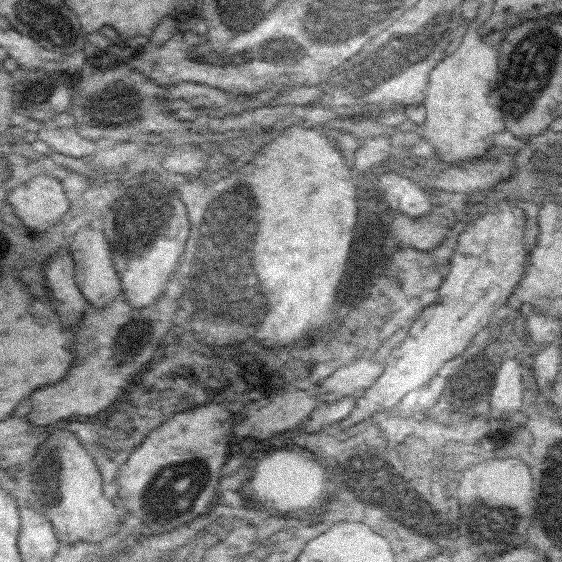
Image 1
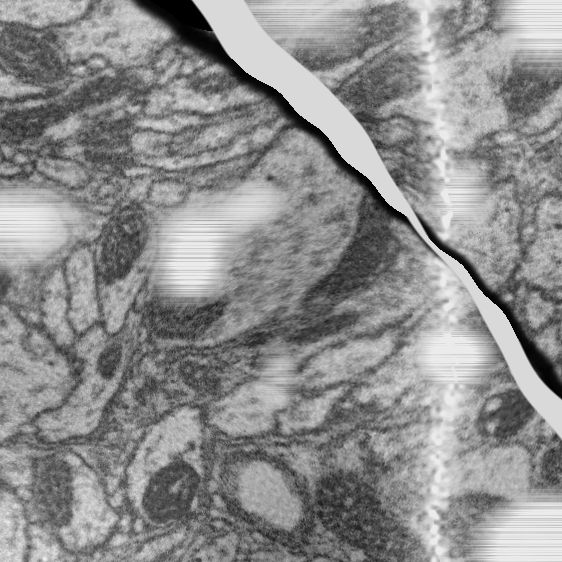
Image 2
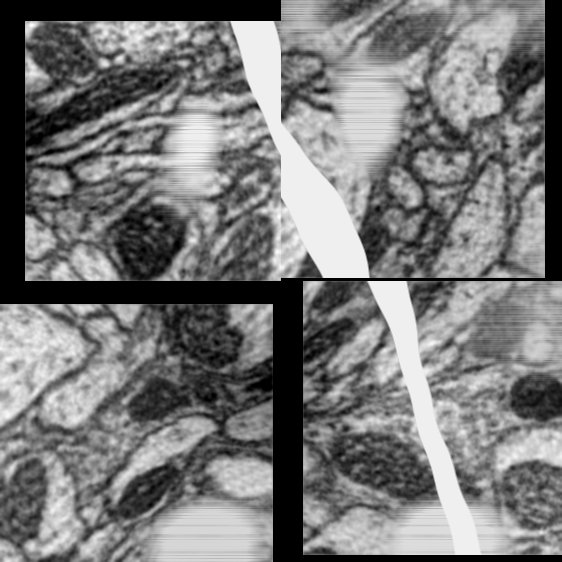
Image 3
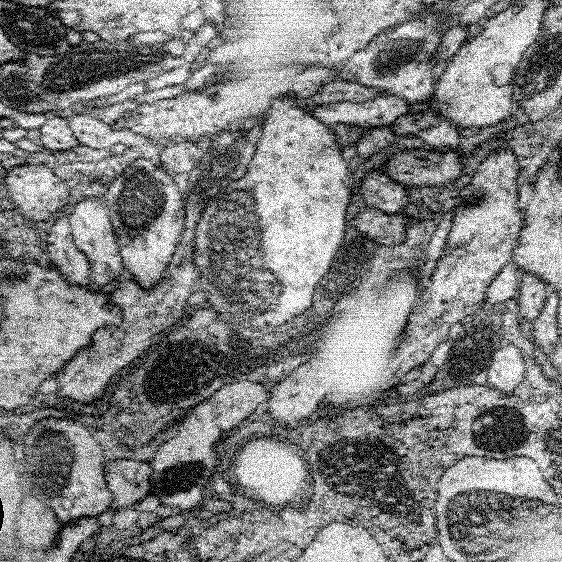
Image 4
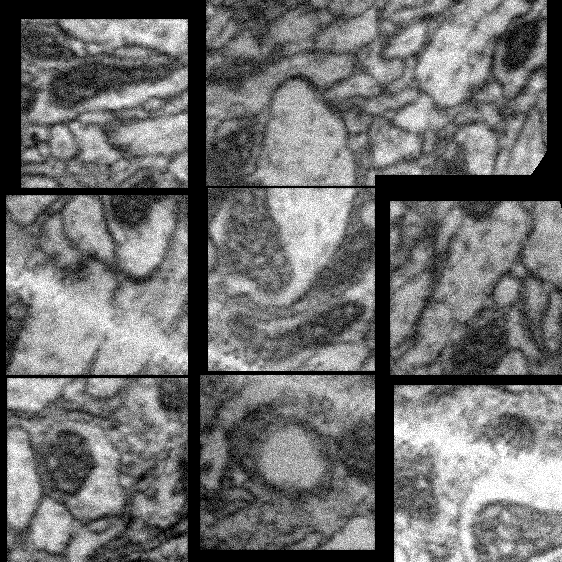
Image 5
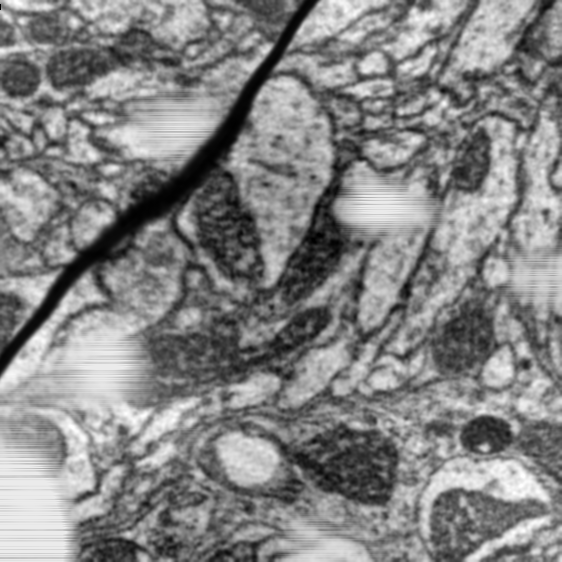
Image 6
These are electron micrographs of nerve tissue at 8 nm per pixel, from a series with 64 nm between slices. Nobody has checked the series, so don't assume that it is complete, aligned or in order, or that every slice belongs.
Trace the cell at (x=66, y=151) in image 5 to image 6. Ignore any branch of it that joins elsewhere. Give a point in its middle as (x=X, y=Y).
(x=55, y=121)

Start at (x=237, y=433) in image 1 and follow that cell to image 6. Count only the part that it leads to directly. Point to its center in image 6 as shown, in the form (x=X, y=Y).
(x=311, y=376)

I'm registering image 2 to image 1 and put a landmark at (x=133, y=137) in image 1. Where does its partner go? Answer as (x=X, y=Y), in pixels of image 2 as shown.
(x=124, y=171)

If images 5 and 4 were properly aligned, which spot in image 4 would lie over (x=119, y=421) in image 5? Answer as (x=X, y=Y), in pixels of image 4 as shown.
(x=101, y=414)

